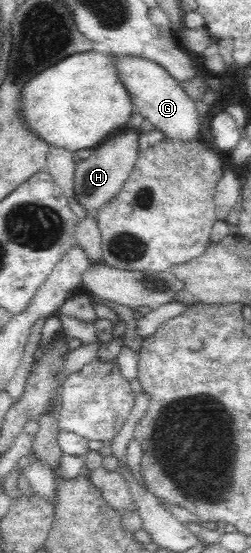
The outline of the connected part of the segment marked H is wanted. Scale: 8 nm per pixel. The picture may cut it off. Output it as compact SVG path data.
M124 129L108 136L91 148L90 157L77 163L74 173L74 198L86 208L87 212L96 215L97 209L108 203L122 189L139 156L140 134L139 130Z

